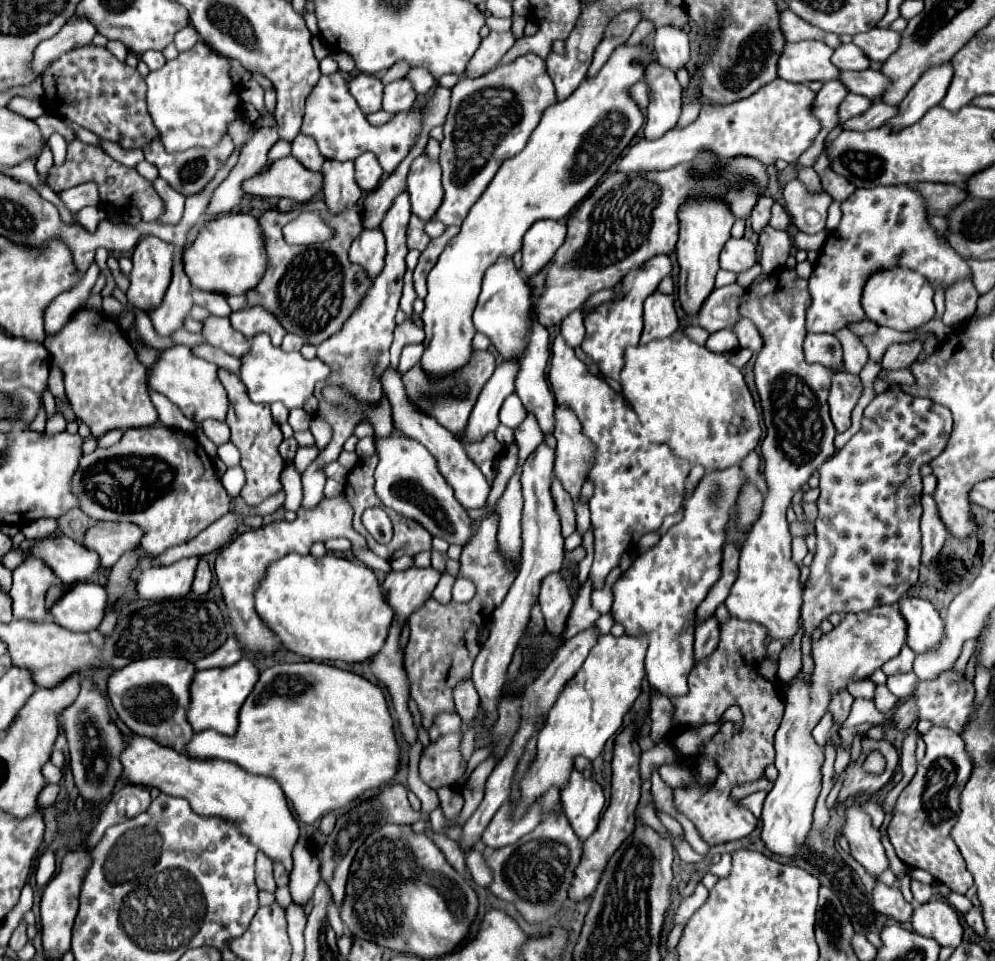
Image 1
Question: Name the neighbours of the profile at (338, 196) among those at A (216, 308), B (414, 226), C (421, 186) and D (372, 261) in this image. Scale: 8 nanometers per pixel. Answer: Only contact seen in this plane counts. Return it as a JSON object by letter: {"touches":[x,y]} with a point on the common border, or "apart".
{"A":"apart","B":"apart","C":"apart","D":"apart"}

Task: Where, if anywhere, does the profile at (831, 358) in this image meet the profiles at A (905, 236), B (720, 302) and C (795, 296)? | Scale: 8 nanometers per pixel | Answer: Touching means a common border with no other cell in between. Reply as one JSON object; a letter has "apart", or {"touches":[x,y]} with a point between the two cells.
{"A":{"touches":[820,332]},"B":"apart","C":{"touches":[813,362]}}

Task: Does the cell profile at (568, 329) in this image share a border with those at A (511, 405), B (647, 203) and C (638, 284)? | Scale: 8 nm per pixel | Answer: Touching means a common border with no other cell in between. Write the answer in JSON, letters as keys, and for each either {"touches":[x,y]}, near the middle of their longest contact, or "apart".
{"A":"apart","B":{"touches":[568,314]},"C":{"touches":[585,331]}}

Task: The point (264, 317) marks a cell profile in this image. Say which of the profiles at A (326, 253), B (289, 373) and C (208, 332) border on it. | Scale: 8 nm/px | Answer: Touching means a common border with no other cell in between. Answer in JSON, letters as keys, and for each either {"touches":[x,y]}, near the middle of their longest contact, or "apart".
{"A":{"touches":[268,311]},"B":{"touches":[269,338]},"C":{"touches":[236,329]}}

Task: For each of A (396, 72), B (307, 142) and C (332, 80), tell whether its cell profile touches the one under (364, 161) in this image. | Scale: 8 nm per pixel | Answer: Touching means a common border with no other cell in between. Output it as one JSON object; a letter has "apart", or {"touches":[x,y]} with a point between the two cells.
{"A":"apart","B":"apart","C":{"touches":[376,159]}}

